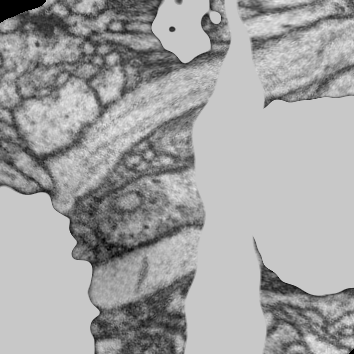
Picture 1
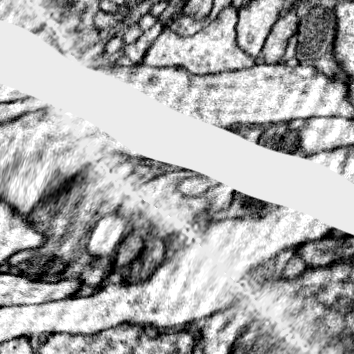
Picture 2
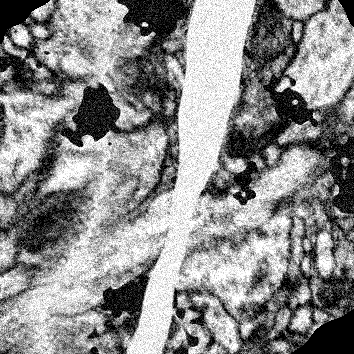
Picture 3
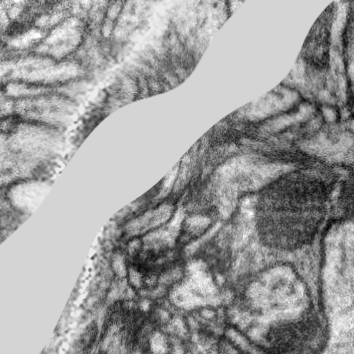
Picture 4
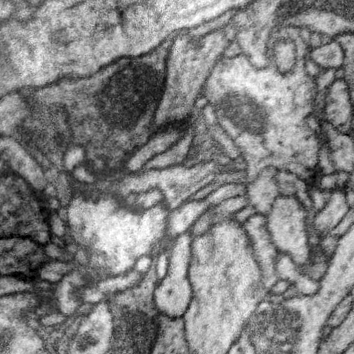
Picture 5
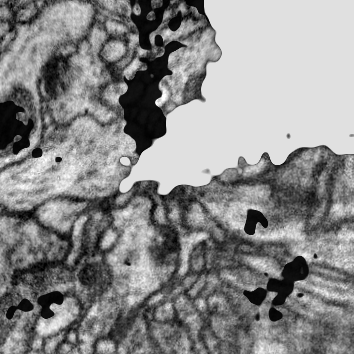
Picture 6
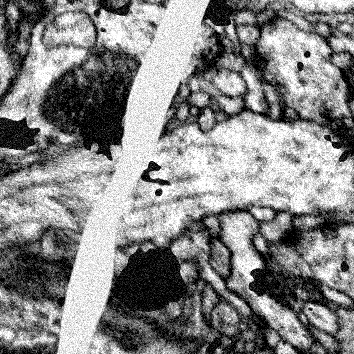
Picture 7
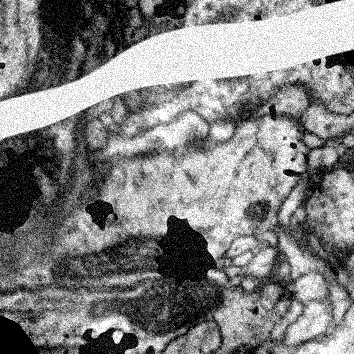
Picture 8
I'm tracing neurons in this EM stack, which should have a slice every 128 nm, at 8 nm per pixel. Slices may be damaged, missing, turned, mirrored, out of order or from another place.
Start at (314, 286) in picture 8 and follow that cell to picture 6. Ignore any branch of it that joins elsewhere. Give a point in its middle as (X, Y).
(114, 51)

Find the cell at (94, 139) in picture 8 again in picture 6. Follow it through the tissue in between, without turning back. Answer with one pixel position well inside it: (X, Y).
(217, 303)

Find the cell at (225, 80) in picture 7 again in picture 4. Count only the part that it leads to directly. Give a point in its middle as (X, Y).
(34, 69)

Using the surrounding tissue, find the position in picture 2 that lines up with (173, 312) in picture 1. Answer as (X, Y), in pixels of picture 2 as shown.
(216, 337)

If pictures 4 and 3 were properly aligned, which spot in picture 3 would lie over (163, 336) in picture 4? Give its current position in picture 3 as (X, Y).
(65, 39)

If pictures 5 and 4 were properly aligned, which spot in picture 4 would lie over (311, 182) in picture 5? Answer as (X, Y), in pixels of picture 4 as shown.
(108, 42)

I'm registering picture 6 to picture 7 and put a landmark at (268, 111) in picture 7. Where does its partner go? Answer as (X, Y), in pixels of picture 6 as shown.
(112, 110)

